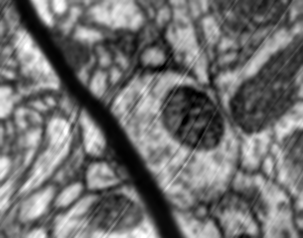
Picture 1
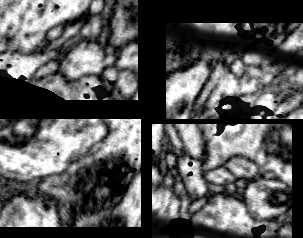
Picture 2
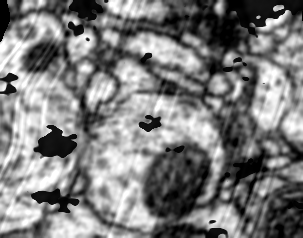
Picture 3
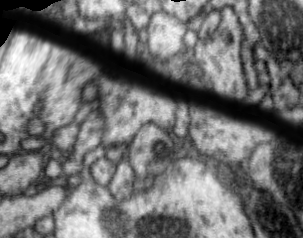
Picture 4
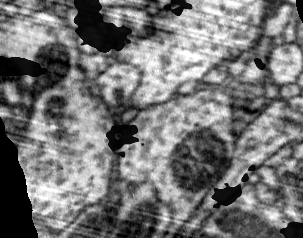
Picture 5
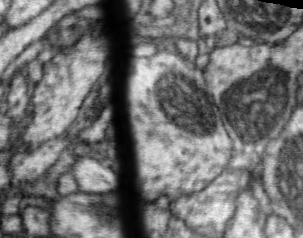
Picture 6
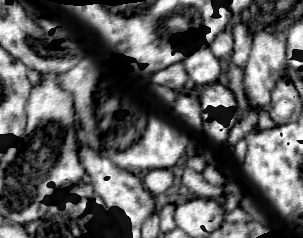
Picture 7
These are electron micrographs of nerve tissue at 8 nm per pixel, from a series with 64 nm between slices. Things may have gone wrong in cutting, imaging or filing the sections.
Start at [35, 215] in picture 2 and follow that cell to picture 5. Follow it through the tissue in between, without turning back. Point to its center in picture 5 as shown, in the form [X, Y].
[181, 147]

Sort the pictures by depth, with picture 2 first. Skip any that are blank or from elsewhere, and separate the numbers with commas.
2, 4, 5, 7, 1, 3, 6

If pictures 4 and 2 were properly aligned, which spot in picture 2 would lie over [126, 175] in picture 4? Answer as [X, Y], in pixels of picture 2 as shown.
[247, 178]

